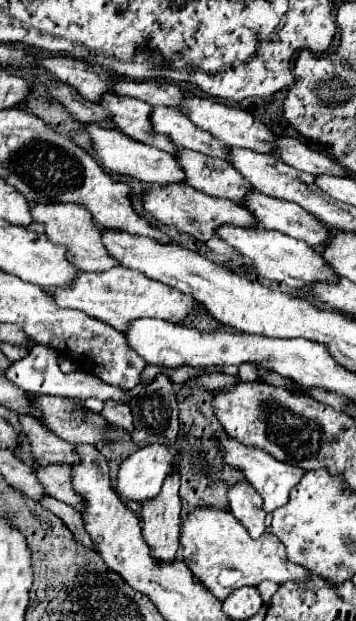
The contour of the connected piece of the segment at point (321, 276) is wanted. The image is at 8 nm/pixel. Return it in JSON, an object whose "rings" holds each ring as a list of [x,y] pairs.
{"rings":[[[222,226],[218,236],[226,244],[236,248],[242,256],[250,258],[256,266],[256,272],[262,278],[268,278],[268,280],[274,280],[274,282],[286,282],[286,286],[296,288],[296,290],[302,290],[304,286],[314,284],[314,282],[332,282],[332,284],[338,282],[338,276],[332,270],[332,266],[314,248],[310,248],[302,240],[290,238],[290,236],[280,234],[276,230],[262,230],[262,228],[238,230],[234,226]]]}

